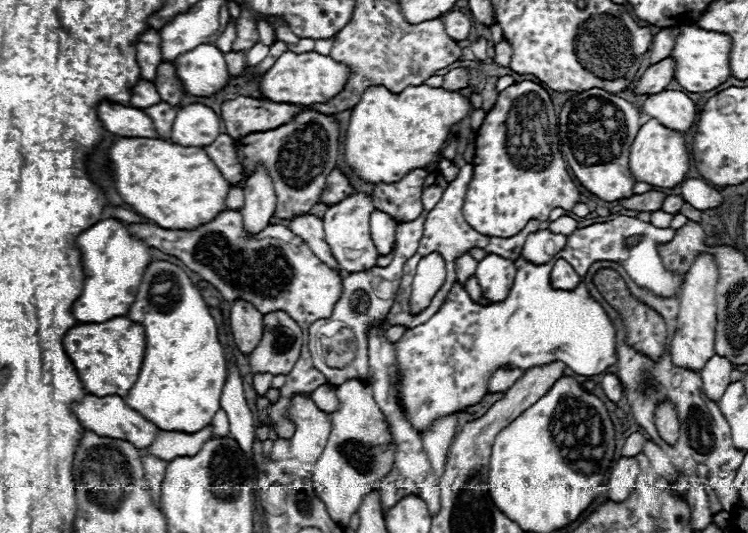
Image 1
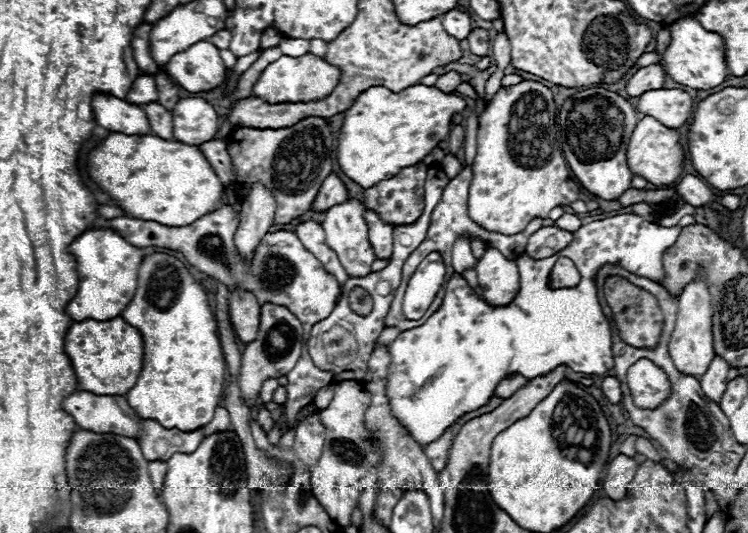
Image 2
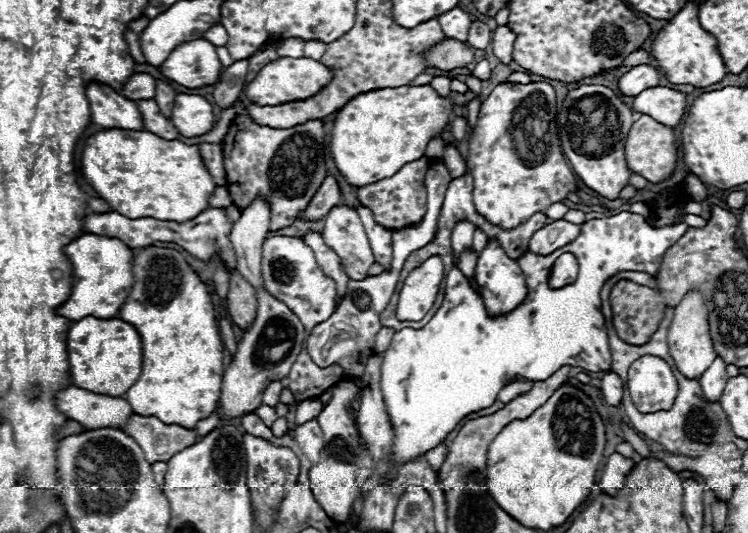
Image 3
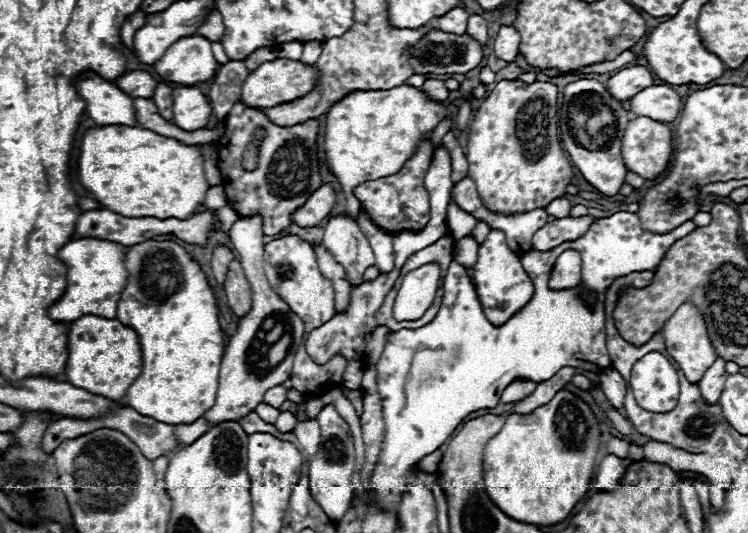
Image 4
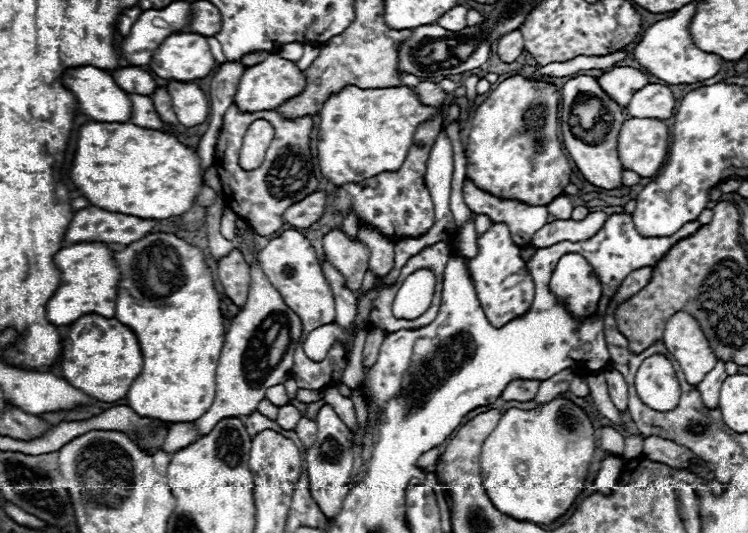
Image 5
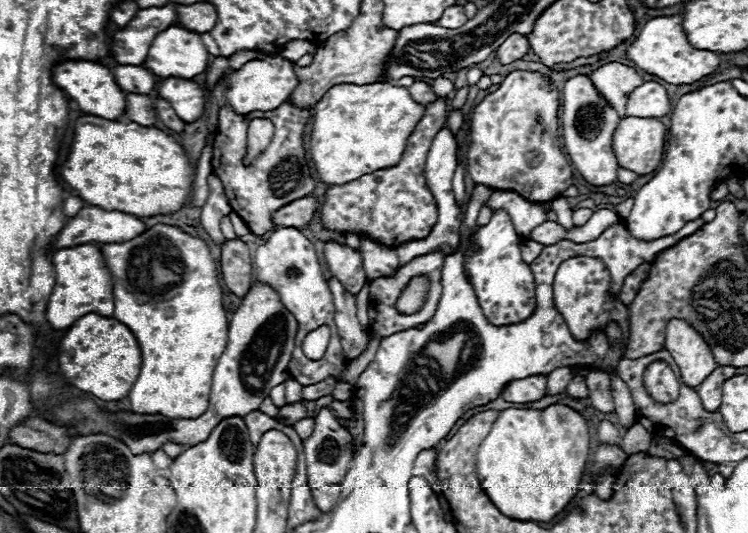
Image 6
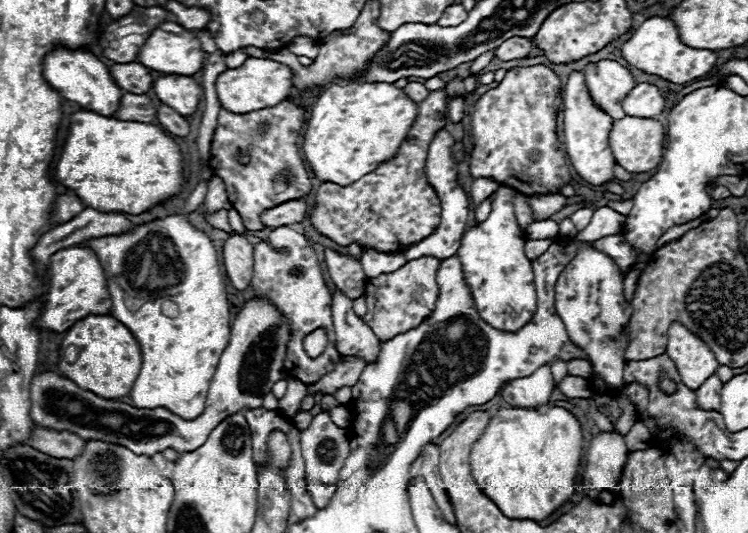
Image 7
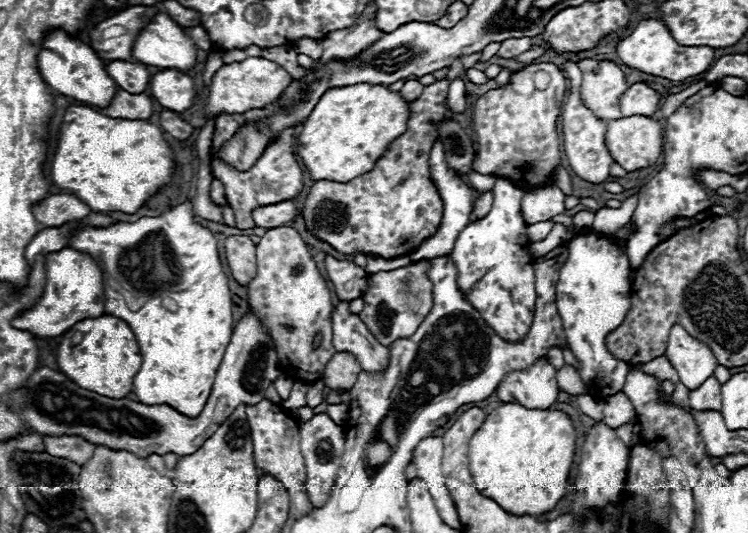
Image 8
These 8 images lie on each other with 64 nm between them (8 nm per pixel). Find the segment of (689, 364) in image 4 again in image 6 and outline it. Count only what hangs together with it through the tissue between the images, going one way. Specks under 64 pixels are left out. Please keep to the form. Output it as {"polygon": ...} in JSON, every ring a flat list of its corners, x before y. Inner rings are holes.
{"polygon":[[672,318,666,324,664,348,672,354,682,372,682,380,696,388,718,366,706,340,682,318]]}

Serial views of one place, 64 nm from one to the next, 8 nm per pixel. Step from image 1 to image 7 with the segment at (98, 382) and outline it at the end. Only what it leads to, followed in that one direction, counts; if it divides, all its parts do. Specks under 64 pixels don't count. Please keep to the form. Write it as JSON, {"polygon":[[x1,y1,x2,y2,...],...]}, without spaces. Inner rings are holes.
{"polygon":[[86,316,70,326,60,344,60,374,82,390,90,390,100,398,112,400,128,396,140,372,142,354,132,332,112,316]]}

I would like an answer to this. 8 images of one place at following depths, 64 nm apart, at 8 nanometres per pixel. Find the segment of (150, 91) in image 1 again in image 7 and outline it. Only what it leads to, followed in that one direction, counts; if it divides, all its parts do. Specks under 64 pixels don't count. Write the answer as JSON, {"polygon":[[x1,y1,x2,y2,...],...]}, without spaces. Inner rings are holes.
{"polygon":[[138,62,130,64,112,64,110,74,114,82,124,90,132,94,146,94,152,88,152,76,146,66]]}

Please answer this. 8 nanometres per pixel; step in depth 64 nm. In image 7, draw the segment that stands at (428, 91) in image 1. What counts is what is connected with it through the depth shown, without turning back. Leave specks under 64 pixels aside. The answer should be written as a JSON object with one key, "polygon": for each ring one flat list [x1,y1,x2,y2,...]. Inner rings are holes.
{"polygon":[[332,84,312,106,302,150,318,180,346,186,392,160,416,118,418,104,394,84]]}

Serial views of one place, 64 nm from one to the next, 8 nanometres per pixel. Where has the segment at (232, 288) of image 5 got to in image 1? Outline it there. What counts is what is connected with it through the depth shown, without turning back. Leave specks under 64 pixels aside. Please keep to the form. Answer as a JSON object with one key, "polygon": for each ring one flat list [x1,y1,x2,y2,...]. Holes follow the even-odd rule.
{"polygon":[[236,300,230,308,230,332,234,338,236,348,250,356,252,350,260,344,264,334,264,316,252,306,242,300]]}

